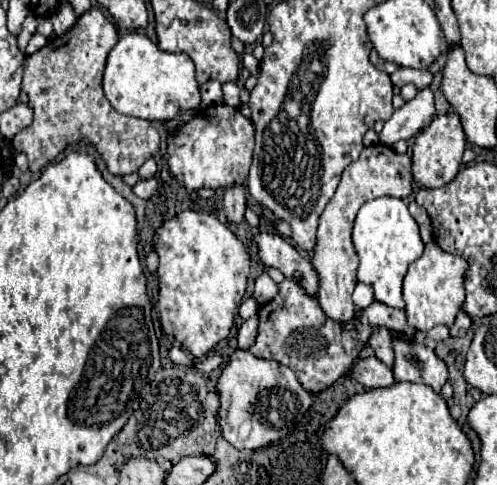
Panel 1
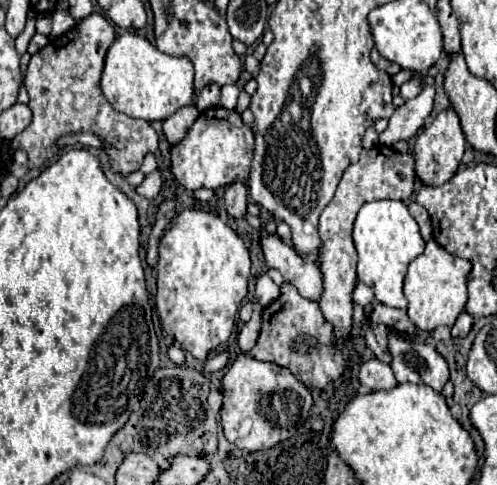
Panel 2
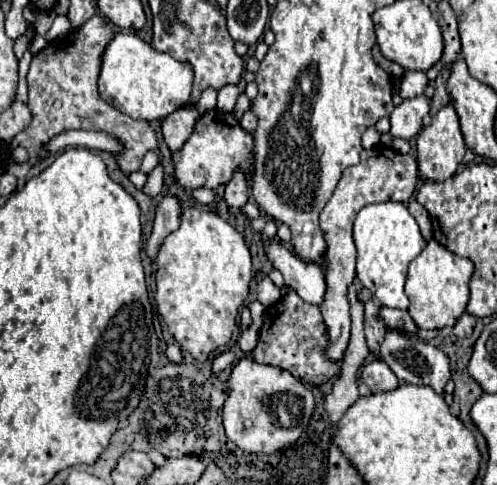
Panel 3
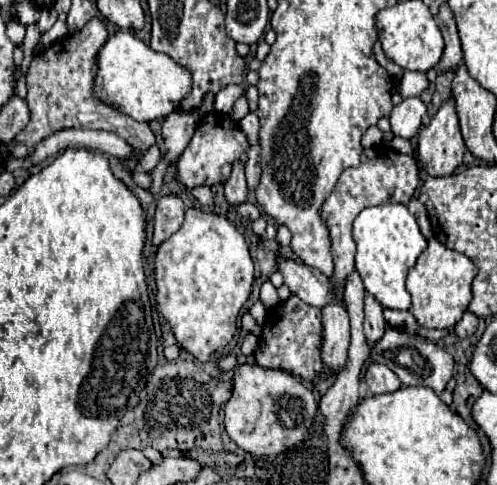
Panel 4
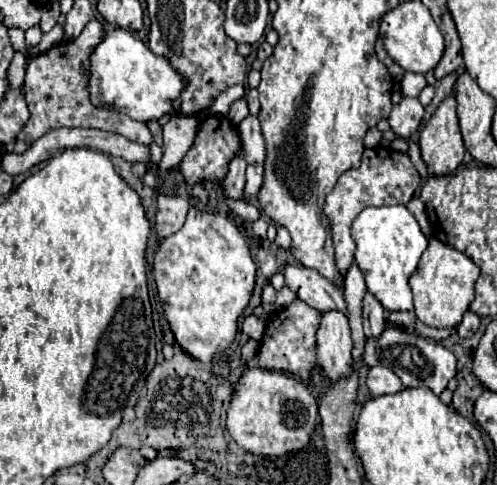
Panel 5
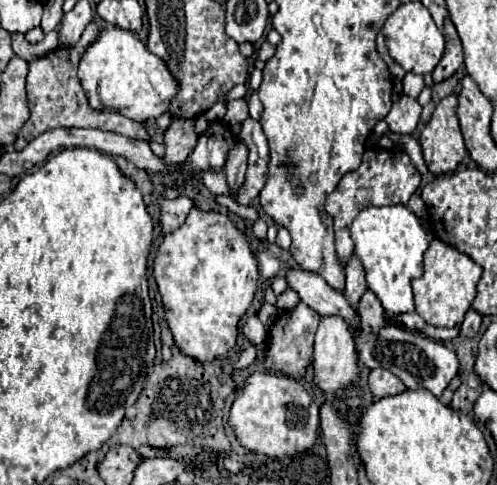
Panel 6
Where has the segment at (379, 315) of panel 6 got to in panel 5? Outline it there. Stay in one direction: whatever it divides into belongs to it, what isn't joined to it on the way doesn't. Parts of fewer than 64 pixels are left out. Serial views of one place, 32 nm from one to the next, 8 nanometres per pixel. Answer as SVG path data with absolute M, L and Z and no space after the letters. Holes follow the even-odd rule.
M366 292L364 300L362 300L362 318L364 318L366 336L380 336L380 332L386 328L384 308L376 300L376 296L370 292Z

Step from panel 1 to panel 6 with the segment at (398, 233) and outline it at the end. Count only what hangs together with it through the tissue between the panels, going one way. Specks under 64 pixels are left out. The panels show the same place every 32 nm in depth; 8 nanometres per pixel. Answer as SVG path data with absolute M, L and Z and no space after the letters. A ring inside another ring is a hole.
M402 204L364 208L352 222L350 232L356 244L354 252L362 260L366 270L366 284L382 302L384 312L388 316L414 312L412 280L424 274L424 252L434 240L434 234L426 230L420 218Z

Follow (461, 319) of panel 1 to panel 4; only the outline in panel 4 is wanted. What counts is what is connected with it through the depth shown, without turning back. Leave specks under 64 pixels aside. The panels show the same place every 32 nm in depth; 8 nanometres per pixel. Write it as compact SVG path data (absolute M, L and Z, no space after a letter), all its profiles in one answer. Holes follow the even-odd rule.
M466 312L462 316L462 320L456 324L454 330L456 330L456 334L460 338L468 338L468 336L472 336L476 332L476 328L478 328L478 316L472 314L472 312Z

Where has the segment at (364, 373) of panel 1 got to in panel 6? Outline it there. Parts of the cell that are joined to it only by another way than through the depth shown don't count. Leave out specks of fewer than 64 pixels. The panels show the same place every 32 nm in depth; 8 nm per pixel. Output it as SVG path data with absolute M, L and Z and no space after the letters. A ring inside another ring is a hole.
M374 368L370 372L368 386L370 386L376 400L386 398L386 396L396 396L396 394L402 394L406 390L402 380L384 368Z

